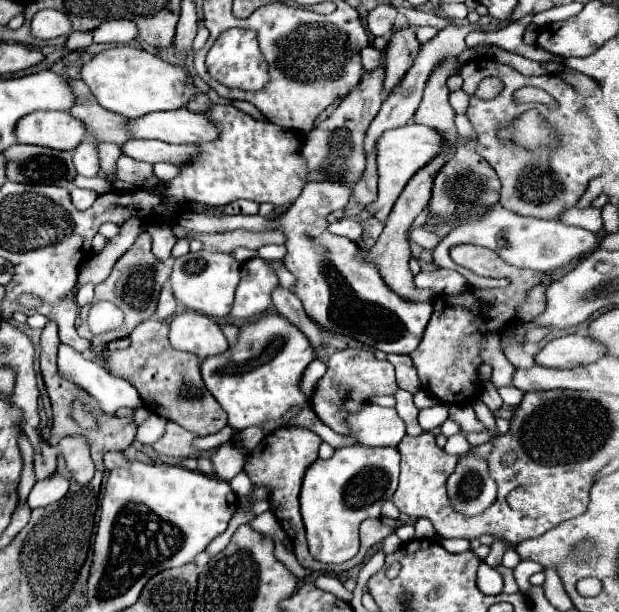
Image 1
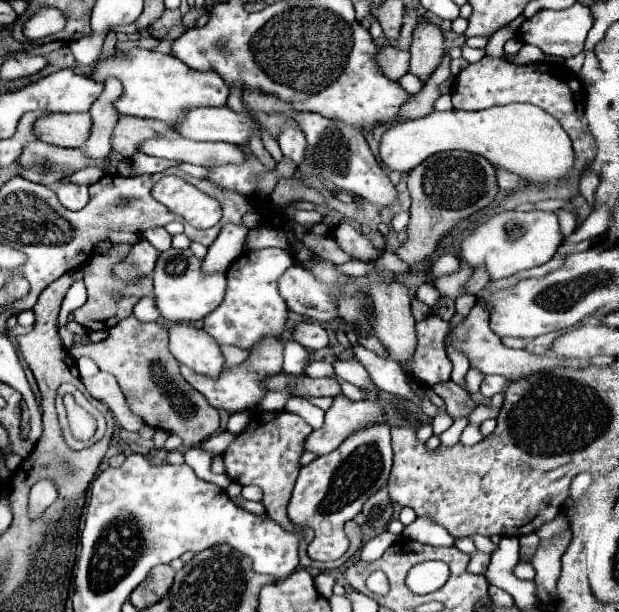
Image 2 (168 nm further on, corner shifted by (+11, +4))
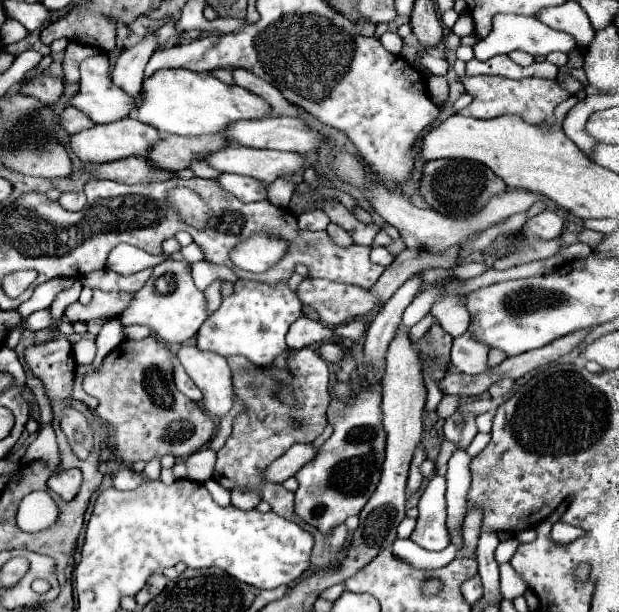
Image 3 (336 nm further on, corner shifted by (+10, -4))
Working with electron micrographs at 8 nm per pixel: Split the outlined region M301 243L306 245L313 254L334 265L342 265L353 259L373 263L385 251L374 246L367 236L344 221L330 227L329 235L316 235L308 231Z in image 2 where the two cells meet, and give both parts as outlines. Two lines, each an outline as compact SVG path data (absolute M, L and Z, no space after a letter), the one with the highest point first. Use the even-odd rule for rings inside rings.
M344 221L330 227L329 235L334 238L339 248L354 260L373 263L385 251L385 249L374 246L367 236Z
M308 231L303 236L301 243L306 245L313 254L317 254L319 258L332 262L334 265L342 265L349 260L353 260L349 254L339 248L330 235L316 235Z

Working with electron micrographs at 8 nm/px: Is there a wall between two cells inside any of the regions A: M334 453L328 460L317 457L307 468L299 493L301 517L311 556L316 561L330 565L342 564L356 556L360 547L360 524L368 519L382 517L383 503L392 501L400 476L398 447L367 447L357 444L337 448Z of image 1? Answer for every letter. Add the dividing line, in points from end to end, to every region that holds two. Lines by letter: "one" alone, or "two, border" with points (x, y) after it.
A: one

